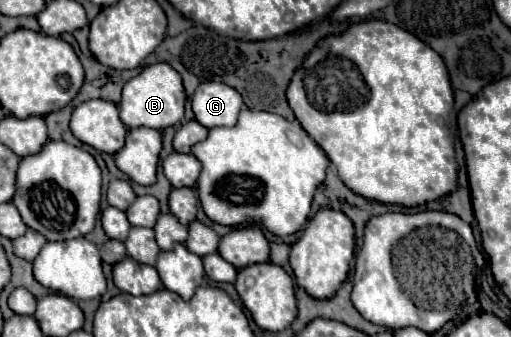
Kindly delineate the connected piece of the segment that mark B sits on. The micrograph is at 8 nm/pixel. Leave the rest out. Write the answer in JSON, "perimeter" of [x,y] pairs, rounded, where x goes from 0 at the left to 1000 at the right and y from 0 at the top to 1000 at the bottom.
{"perimeter":[[[301,187],[278,205],[274,223],[258,228],[239,258],[239,300],[231,306],[231,323],[243,377],[250,383],[297,377],[317,389],[333,371],[344,371],[360,347],[360,306],[364,306],[364,276],[352,223],[329,187]]]}

